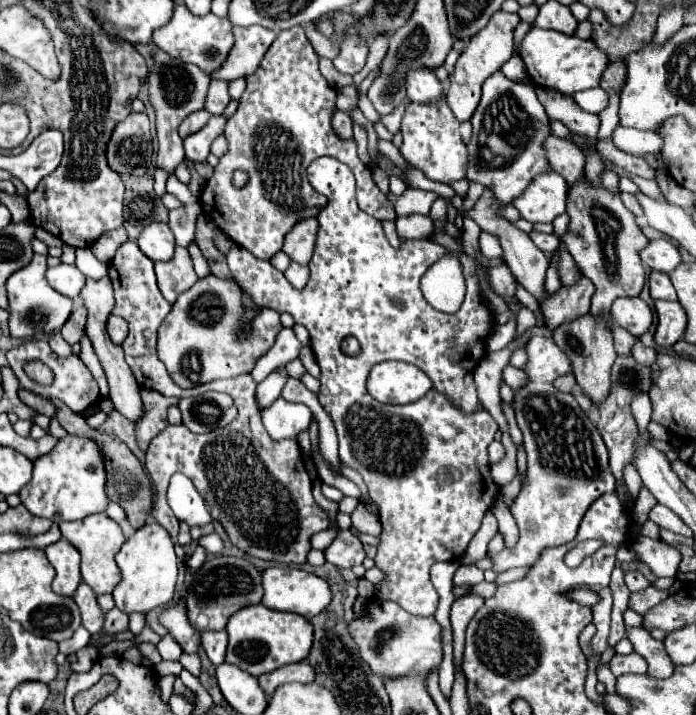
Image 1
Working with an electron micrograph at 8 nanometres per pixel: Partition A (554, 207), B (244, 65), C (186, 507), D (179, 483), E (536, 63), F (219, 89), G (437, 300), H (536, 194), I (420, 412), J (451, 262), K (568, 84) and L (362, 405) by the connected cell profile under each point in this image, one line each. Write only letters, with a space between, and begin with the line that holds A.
A H
B
C D
E K
F
G J
I L

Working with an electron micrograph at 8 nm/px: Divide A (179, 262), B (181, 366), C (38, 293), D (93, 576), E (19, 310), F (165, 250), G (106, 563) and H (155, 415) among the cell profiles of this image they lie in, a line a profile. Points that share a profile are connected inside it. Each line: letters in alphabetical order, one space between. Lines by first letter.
A
B
C E
D G
F
H

